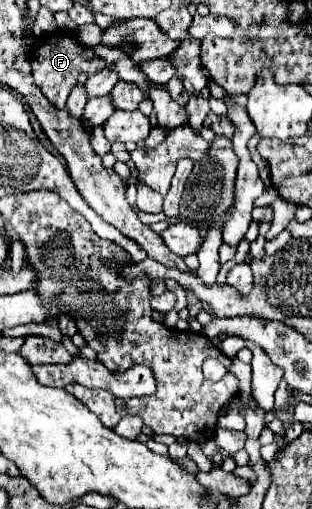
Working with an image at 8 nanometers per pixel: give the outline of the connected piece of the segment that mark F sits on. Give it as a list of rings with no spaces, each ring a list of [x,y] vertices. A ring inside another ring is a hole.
[[[60,35],[60,37],[52,37],[52,39],[44,39],[40,43],[34,45],[32,51],[32,75],[36,85],[40,87],[40,91],[48,97],[48,101],[60,109],[66,107],[66,99],[70,95],[70,91],[76,87],[80,73],[92,75],[96,71],[102,71],[106,67],[104,59],[100,59],[92,49],[80,45],[80,41],[72,39],[70,35]]]

